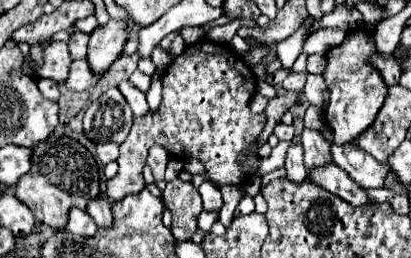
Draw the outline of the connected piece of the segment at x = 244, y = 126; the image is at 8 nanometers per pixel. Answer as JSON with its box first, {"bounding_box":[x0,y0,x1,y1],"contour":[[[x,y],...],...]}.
{"bounding_box":[107,39,265,201],"contour":[[[207,39],[185,47],[167,67],[163,77],[163,99],[157,111],[147,113],[143,123],[133,123],[127,141],[121,143],[119,171],[107,181],[113,201],[145,188],[143,168],[151,145],[161,145],[177,159],[199,159],[215,185],[245,185],[247,175],[239,161],[251,155],[259,133],[265,127],[265,113],[251,113],[249,101],[255,95],[255,75],[251,67],[229,47]]]}

